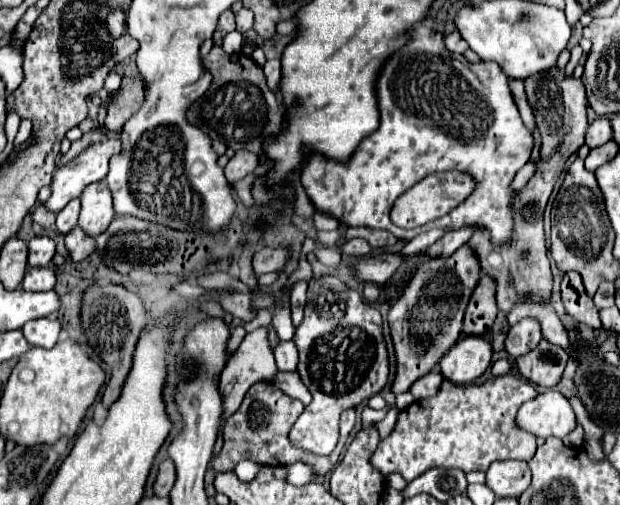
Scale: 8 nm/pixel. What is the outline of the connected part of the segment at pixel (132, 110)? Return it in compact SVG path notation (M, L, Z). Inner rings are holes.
M126 77L126 81L121 82L116 100L108 108L104 128L108 132L118 132L122 128L122 124L138 112L138 108L142 106L143 98L143 82L138 78Z

